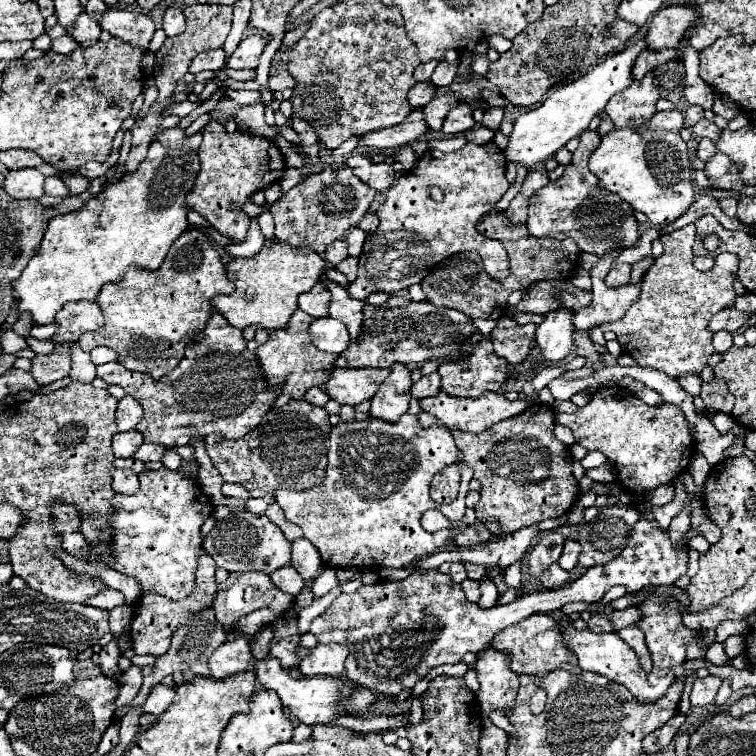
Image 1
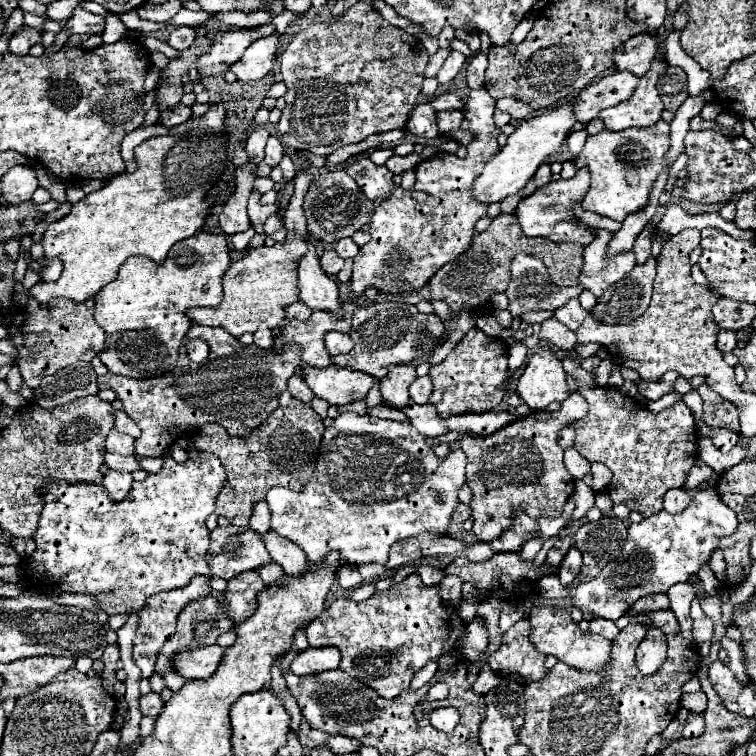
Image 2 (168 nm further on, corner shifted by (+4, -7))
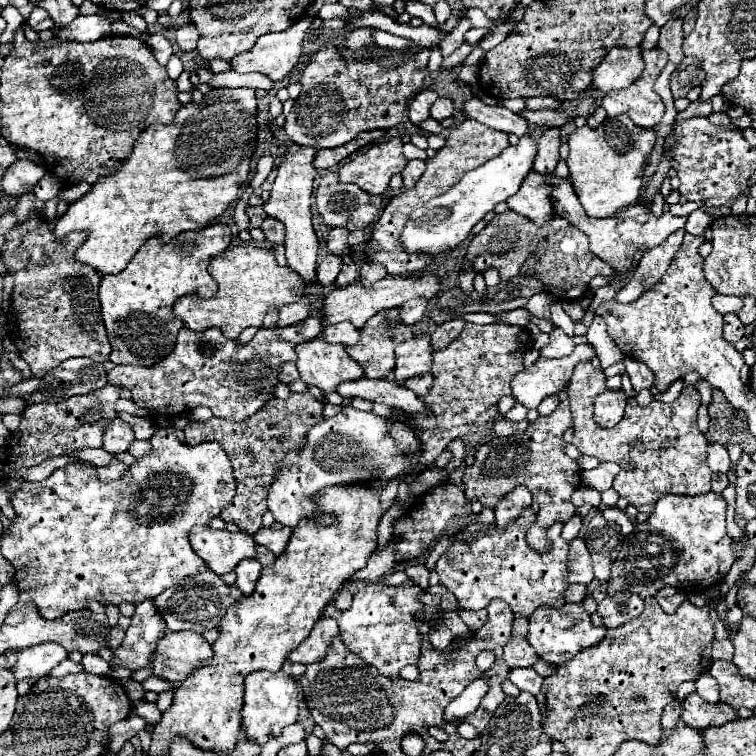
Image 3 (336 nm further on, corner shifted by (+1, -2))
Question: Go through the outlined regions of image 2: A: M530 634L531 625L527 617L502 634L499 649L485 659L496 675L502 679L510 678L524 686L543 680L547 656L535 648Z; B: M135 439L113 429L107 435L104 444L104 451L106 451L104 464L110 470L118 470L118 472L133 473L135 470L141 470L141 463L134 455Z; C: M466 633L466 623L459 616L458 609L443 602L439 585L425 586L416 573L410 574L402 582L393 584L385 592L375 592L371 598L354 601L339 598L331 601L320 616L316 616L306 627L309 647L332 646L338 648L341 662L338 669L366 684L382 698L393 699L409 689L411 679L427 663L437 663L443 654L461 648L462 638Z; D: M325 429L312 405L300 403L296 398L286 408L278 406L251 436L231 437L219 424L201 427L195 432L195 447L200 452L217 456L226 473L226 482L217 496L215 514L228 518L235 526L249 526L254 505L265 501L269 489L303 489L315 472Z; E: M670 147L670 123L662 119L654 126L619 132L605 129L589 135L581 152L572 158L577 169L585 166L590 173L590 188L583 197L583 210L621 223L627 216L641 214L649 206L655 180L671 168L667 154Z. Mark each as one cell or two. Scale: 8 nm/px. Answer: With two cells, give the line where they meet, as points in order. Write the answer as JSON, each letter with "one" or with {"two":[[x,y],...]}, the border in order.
{"A":"one","B":{"two":[[106,452],[120,454],[133,455]]},"C":"one","D":"one","E":"one"}

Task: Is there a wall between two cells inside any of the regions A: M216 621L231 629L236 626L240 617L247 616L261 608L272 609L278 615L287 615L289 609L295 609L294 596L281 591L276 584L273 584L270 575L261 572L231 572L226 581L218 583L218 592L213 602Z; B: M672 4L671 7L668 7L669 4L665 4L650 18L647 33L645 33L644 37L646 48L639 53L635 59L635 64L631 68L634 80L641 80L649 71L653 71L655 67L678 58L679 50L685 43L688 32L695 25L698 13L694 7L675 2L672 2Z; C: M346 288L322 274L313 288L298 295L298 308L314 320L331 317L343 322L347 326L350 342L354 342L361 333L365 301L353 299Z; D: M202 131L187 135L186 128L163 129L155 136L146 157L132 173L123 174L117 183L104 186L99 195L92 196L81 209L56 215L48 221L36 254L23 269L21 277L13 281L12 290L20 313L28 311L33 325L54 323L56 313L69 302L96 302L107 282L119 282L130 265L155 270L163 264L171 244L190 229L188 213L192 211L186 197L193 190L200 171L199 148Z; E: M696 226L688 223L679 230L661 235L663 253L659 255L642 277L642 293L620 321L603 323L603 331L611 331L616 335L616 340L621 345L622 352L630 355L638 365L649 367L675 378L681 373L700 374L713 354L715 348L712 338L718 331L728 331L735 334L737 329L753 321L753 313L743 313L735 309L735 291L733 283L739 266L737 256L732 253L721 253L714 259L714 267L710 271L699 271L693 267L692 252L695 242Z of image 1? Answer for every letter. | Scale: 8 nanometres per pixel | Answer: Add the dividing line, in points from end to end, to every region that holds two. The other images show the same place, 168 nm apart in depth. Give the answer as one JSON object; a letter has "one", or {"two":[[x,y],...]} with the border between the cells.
{"A":"one","B":{"two":[[646,49],[676,48],[678,50]]},"C":{"two":[[317,282],[329,294],[328,316]]},"D":"one","E":{"two":[[733,307],[726,306],[721,308],[710,319],[707,327],[713,334]]}}

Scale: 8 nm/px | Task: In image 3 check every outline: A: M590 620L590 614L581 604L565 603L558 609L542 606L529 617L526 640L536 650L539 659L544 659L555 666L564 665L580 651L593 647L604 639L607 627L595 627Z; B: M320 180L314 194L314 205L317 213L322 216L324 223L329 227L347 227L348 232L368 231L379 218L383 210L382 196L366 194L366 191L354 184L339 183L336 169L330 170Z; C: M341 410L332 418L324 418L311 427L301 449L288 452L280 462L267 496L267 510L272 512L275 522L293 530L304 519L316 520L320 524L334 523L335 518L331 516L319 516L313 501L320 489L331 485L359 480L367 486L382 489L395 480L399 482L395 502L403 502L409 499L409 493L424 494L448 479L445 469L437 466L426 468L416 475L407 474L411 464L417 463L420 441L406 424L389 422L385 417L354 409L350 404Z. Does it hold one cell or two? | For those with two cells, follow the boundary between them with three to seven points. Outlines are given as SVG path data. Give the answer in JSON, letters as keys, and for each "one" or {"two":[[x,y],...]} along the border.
{"A":"one","B":"one","C":"one"}

